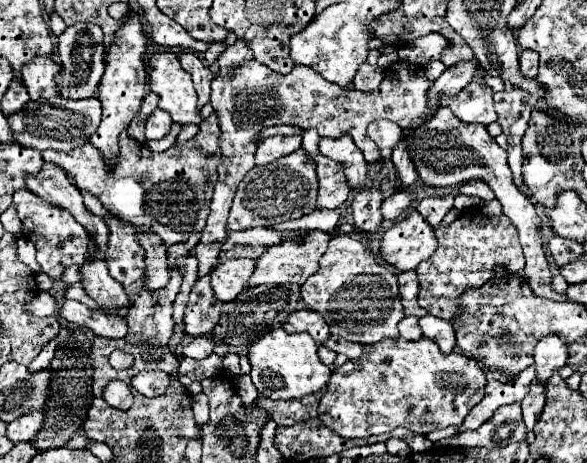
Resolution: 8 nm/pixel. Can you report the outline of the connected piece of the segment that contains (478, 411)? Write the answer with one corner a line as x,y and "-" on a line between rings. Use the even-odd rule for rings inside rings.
535,367
525,369
511,383
501,383
497,379
489,379
489,383
485,387
485,397
465,417
465,423
461,423
461,427
447,427
447,429
441,429
441,431
433,431
431,433
433,443
437,443
441,439
447,439
447,437
453,437
453,435
457,435
461,431
467,431
467,429
479,429
485,421
491,419
491,415
495,413
497,407
523,401
523,397
529,393
529,385
531,385
533,379
535,379

